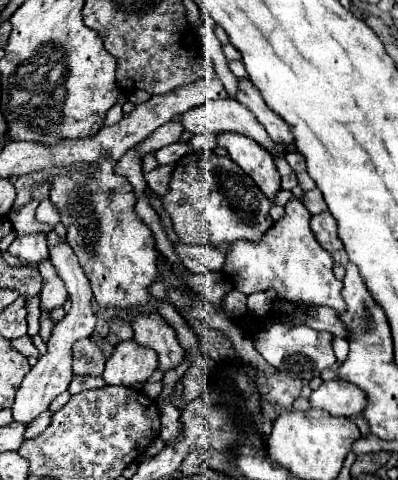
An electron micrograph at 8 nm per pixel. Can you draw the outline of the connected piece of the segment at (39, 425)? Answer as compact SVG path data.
M48 410L48 412L42 412L34 422L28 424L28 428L26 428L26 432L24 432L24 438L28 440L28 438L36 438L36 436L40 436L40 434L48 428L50 420L52 420L52 412L50 412L50 410Z

